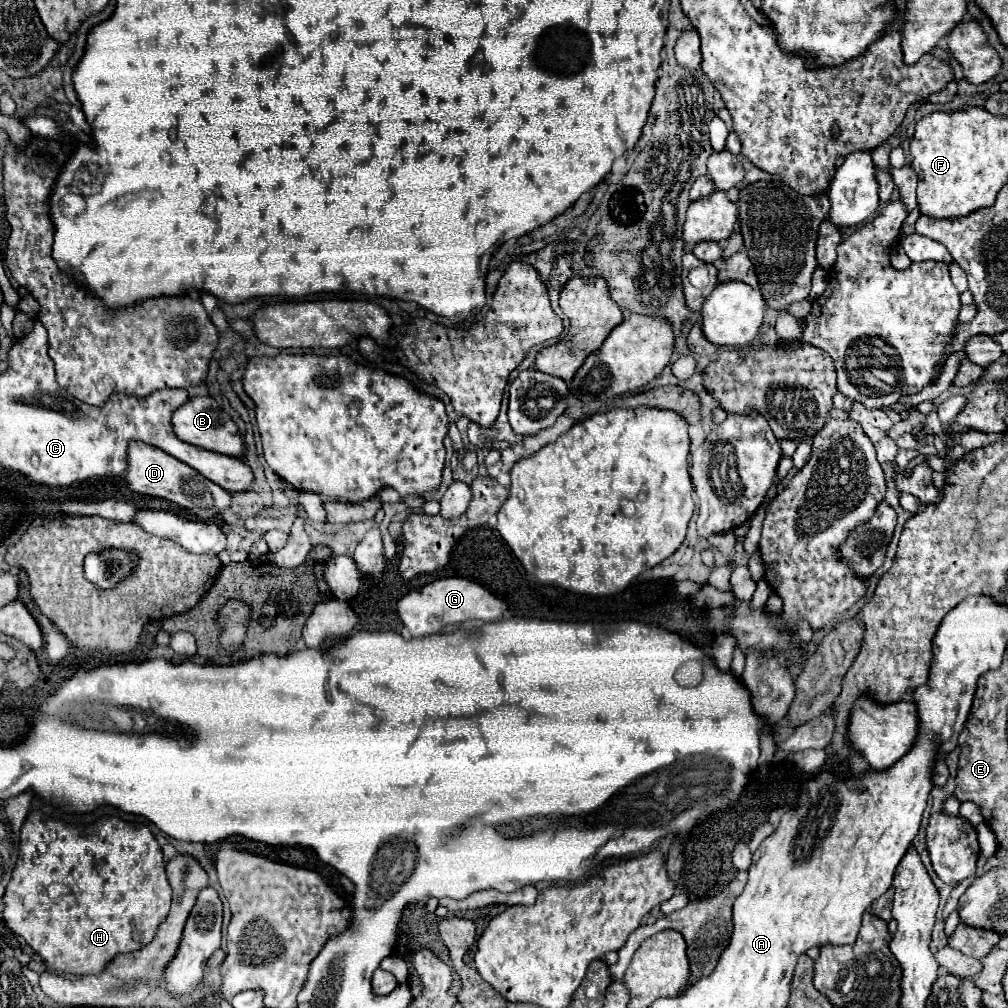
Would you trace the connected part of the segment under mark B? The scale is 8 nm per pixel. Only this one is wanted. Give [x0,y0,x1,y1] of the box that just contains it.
[172,396,246,458]

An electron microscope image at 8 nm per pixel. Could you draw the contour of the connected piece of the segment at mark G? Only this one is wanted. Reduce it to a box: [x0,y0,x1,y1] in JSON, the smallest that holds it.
[398,578,508,636]

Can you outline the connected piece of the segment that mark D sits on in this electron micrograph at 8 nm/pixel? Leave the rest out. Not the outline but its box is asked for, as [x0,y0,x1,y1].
[126,442,232,520]

